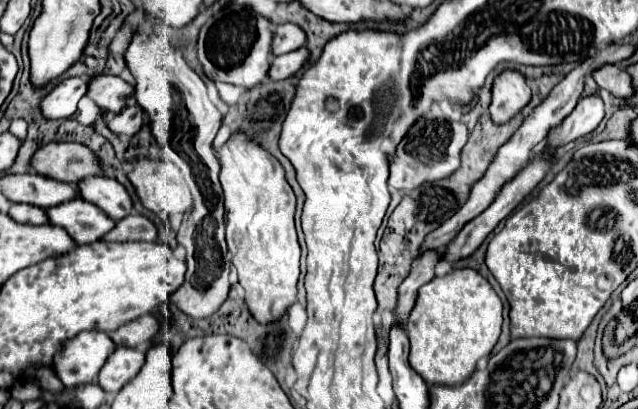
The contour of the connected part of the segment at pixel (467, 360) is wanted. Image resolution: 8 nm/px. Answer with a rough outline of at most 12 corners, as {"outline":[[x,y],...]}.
{"outline":[[474,269],[422,285],[410,365],[460,385],[492,353],[502,301]]}

